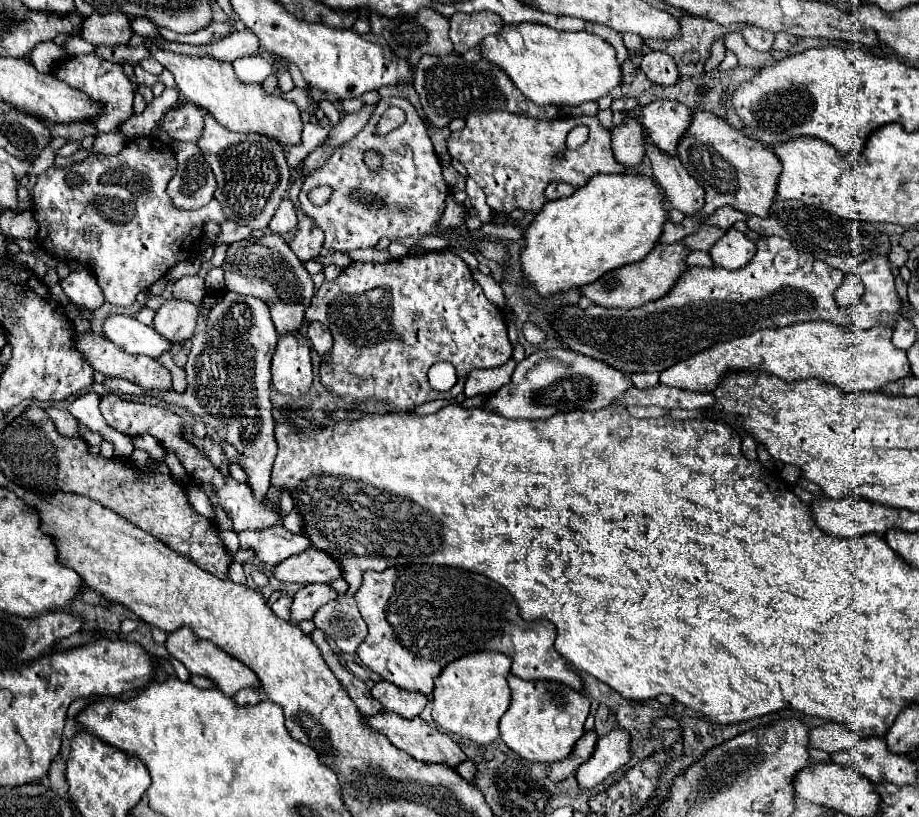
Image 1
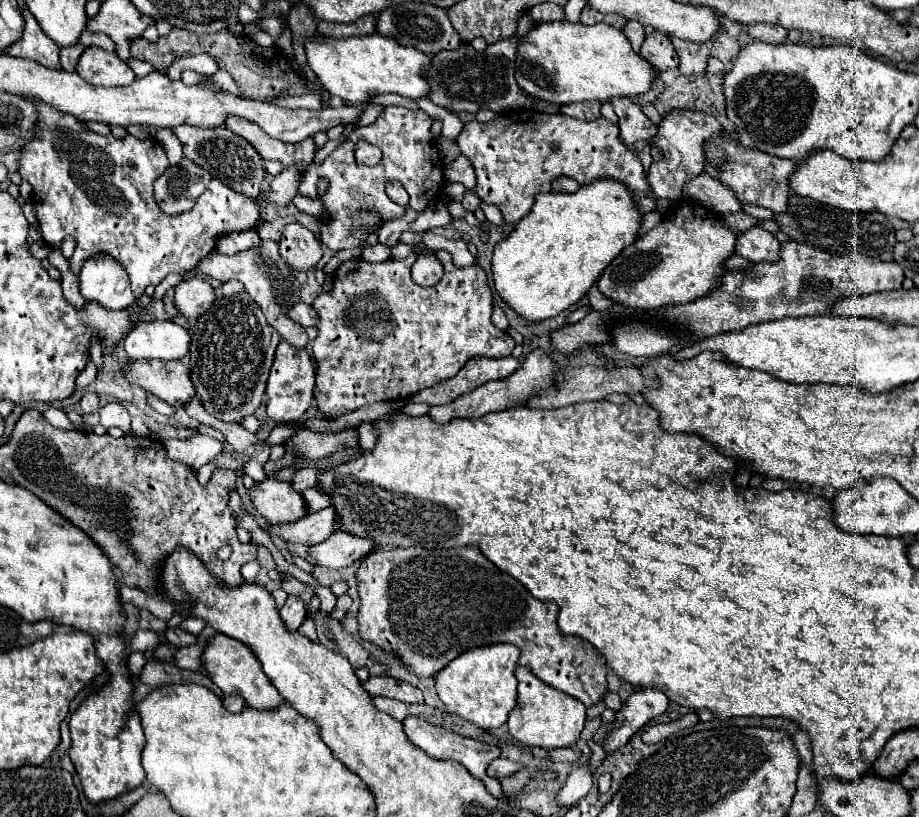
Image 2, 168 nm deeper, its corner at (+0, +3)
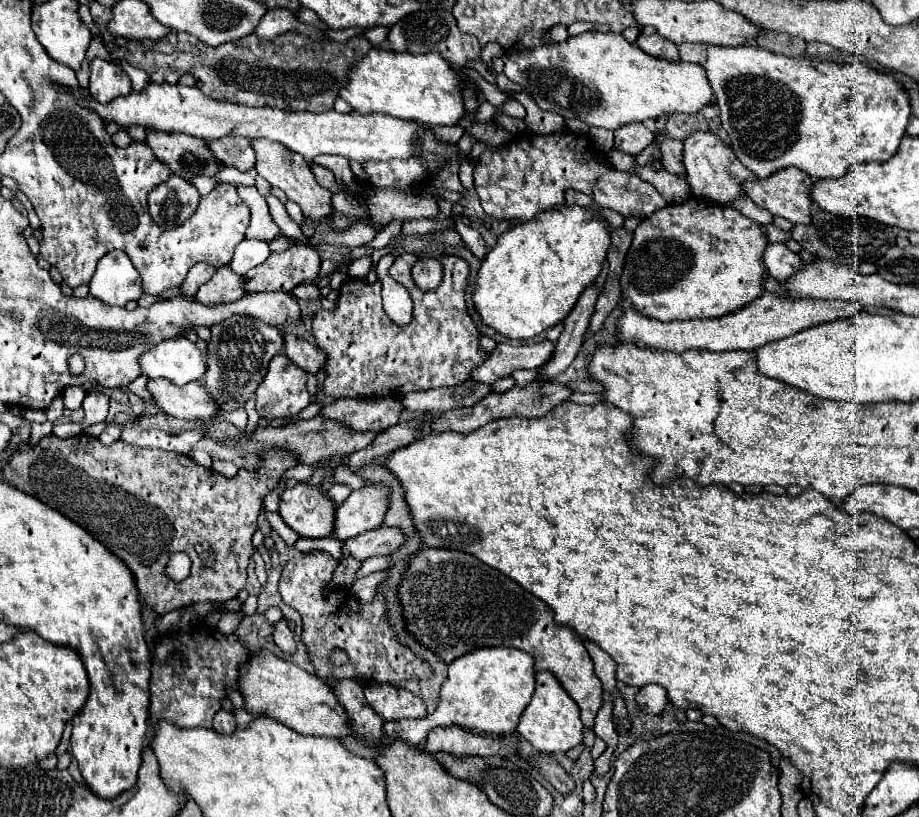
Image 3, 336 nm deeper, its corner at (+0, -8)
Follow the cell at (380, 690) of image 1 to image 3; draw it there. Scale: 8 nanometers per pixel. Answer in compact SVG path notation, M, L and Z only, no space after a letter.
M367 684L365 698L383 720L423 718L427 714L425 702L419 696L391 684Z

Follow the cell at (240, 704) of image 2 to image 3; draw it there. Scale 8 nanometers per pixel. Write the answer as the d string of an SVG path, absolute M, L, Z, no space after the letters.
M219 710L213 718L213 730L219 732L219 734L229 734L229 732L235 732L235 716L225 712L225 710Z

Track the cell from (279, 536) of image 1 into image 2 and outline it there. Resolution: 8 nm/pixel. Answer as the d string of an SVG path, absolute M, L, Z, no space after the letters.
M331 507L305 515L295 523L287 525L267 525L271 537L283 539L287 543L301 543L301 545L315 545L325 541L335 531L335 511Z

